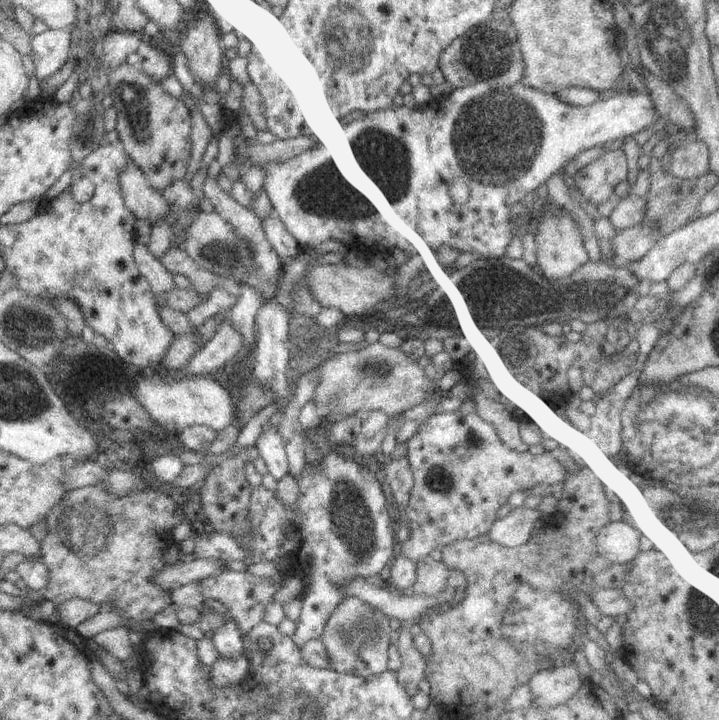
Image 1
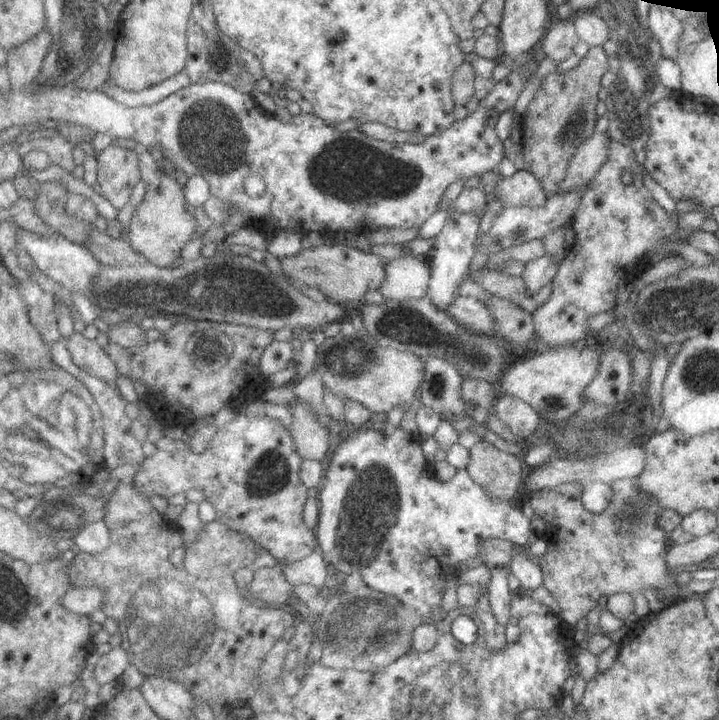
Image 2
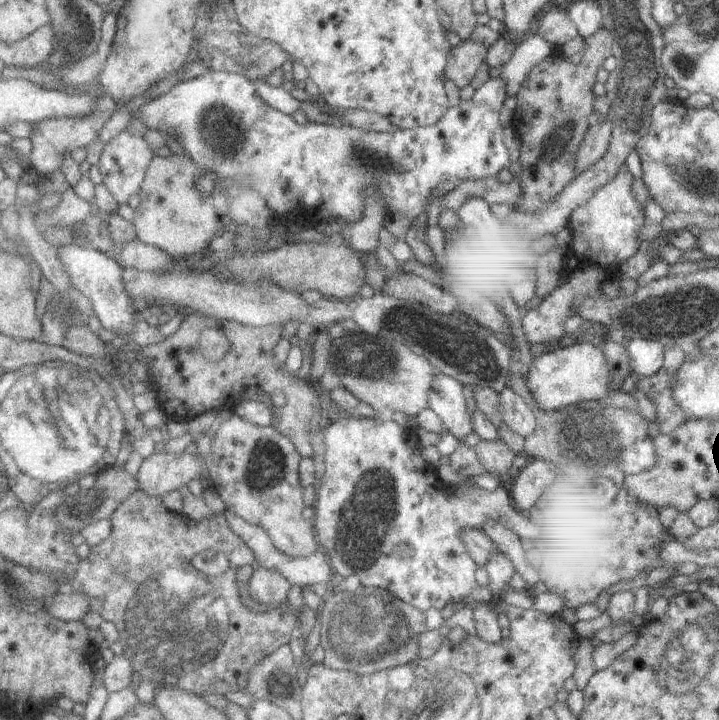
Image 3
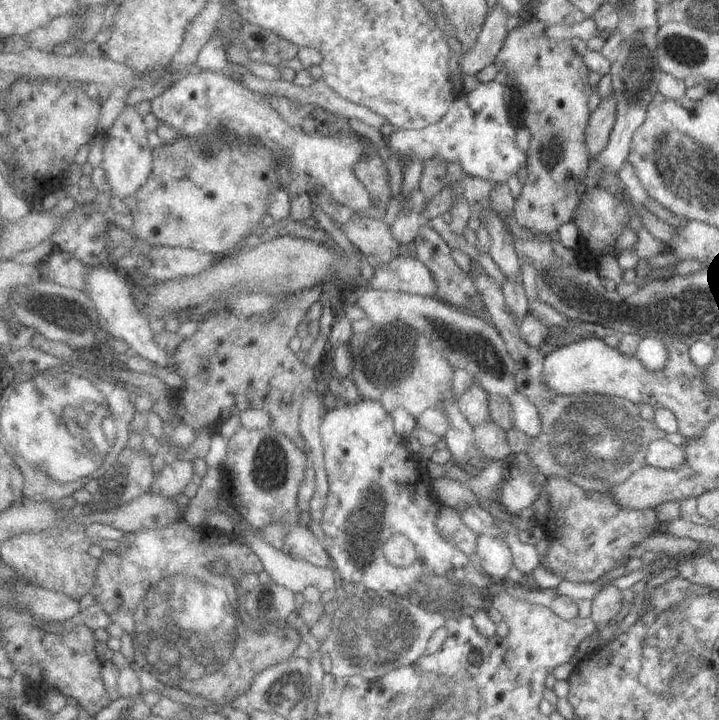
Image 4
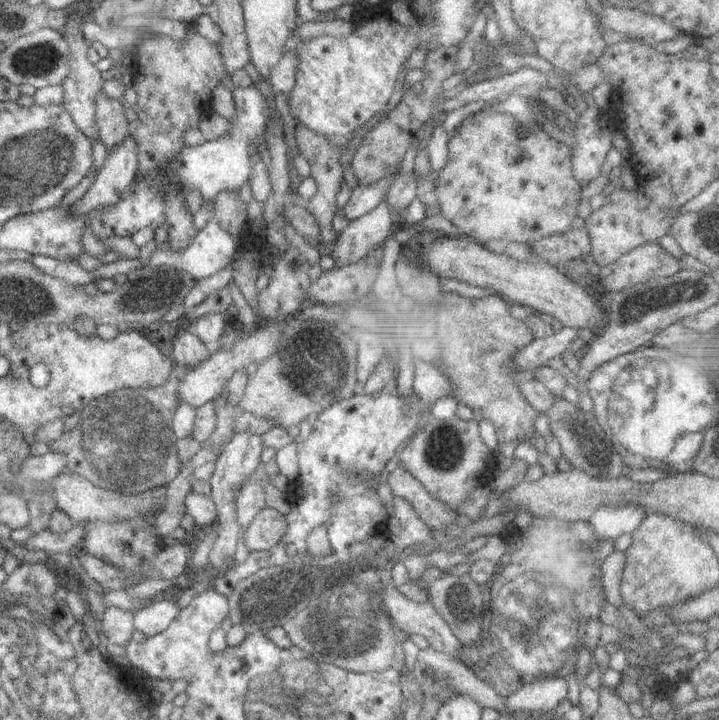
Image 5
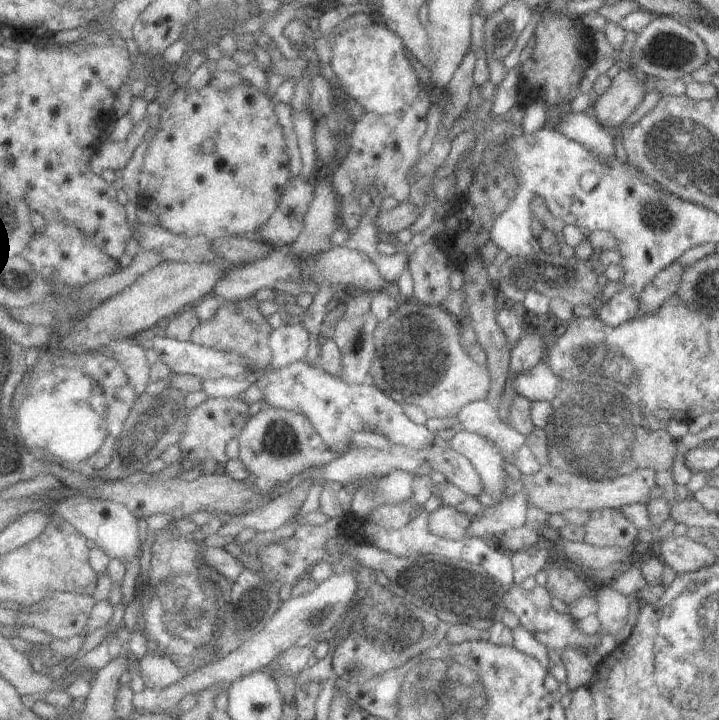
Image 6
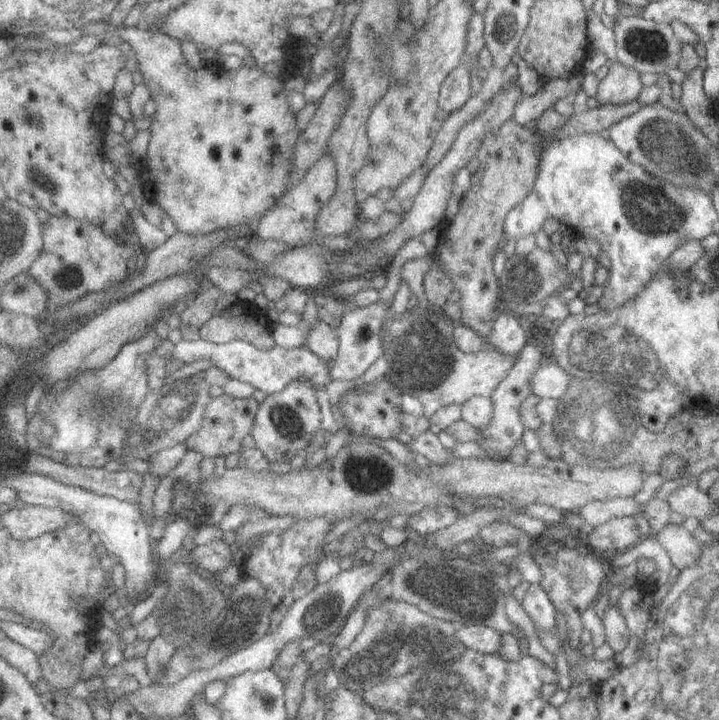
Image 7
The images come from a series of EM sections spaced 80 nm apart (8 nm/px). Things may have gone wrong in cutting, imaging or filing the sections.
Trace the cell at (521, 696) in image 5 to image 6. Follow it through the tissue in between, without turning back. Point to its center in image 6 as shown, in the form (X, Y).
(158, 671)

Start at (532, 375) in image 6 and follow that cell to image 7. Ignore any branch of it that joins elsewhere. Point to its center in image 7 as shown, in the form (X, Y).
(549, 381)

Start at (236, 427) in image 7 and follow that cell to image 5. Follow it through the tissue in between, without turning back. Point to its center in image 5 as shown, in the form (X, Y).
(476, 337)

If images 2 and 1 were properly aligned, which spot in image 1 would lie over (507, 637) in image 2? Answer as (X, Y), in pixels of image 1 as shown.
(215, 648)

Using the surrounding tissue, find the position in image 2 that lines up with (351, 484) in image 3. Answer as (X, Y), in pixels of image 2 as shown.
(356, 484)

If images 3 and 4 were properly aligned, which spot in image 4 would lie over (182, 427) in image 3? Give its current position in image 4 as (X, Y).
(185, 433)

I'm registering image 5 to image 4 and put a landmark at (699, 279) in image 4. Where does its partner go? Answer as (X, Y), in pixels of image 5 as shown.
(22, 274)

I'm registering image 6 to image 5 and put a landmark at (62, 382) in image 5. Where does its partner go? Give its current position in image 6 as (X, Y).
(655, 380)

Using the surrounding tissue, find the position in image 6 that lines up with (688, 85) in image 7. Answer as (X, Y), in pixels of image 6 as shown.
(702, 84)

